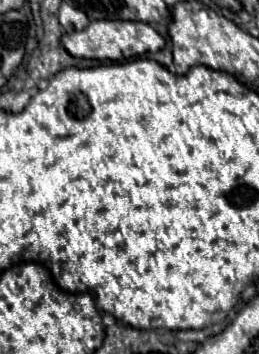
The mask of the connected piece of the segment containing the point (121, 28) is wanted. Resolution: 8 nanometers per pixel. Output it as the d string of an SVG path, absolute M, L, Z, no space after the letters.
M98 19L90 21L86 29L72 31L62 35L60 39L62 47L78 59L108 59L108 61L126 61L144 53L156 53L164 47L164 39L154 31L150 23L144 21L110 21L110 19Z

